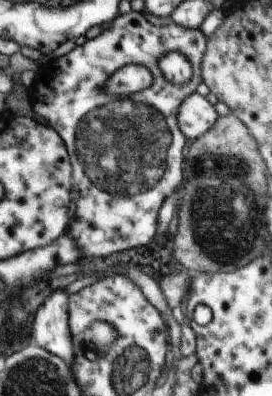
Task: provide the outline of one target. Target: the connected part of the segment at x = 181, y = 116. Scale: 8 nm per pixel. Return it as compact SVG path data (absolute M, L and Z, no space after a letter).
M194 92L180 105L177 122L180 131L190 143L205 134L218 118L218 113L206 96Z

